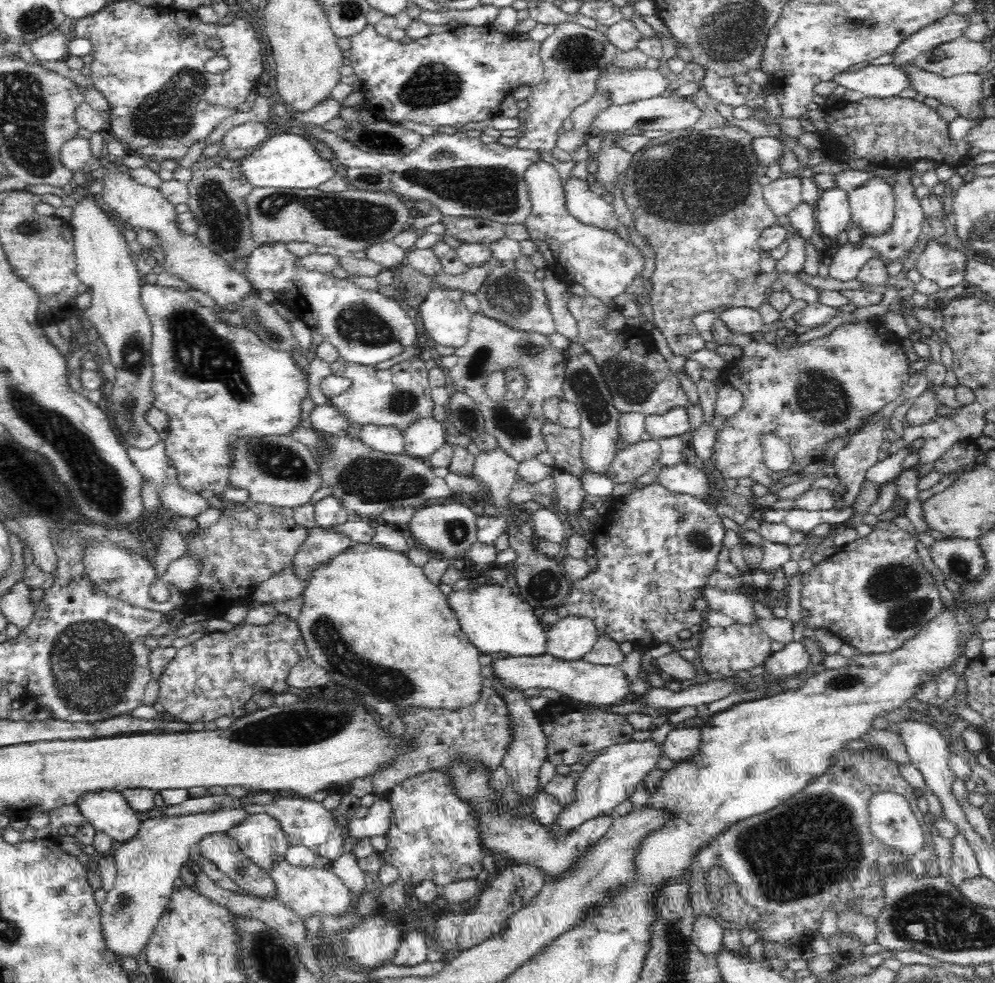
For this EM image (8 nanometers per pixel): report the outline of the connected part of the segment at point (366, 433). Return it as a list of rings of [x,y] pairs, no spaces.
[[[373,424],[362,425],[358,430],[359,439],[374,450],[384,454],[402,454],[405,452],[403,432],[397,428],[376,426]]]

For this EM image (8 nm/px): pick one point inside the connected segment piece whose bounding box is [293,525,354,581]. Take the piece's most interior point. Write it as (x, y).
(320, 544)

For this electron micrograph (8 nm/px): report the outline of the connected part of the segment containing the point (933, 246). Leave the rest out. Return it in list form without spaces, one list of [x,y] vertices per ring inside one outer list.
[[[930,240],[916,268],[924,280],[932,280],[939,290],[948,290],[965,281],[967,262],[964,254]]]

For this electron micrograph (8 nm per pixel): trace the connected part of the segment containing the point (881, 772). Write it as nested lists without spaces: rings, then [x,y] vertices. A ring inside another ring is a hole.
[[[842,748],[833,756],[826,772],[815,776],[800,792],[783,800],[770,812],[730,826],[698,852],[687,888],[695,920],[703,916],[700,904],[703,880],[717,867],[728,873],[746,904],[760,915],[759,922],[751,929],[765,942],[774,942],[784,948],[791,943],[800,944],[801,936],[812,935],[822,926],[828,908],[834,908],[839,915],[846,910],[855,910],[876,921],[886,904],[884,879],[890,871],[902,866],[916,879],[935,878],[940,874],[932,837],[926,826],[926,852],[916,858],[900,856],[871,834],[869,800],[874,794],[883,792],[906,798],[920,818],[920,824],[922,820],[929,820],[929,815],[922,816],[916,808],[916,791],[900,774],[899,762],[878,751]],[[855,896],[864,897],[864,904],[856,905]]]

